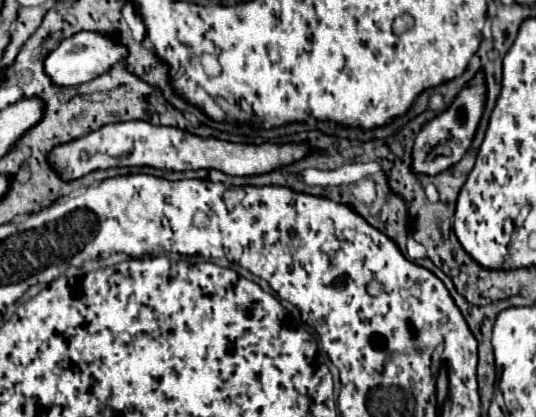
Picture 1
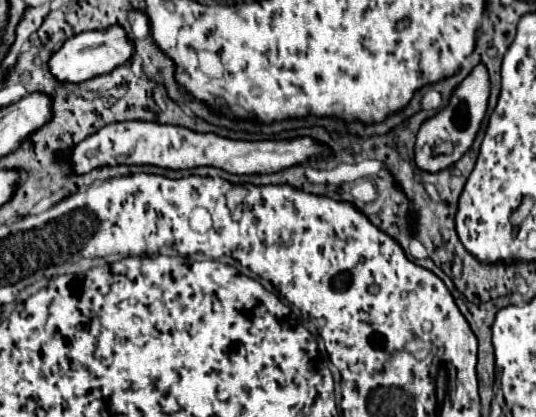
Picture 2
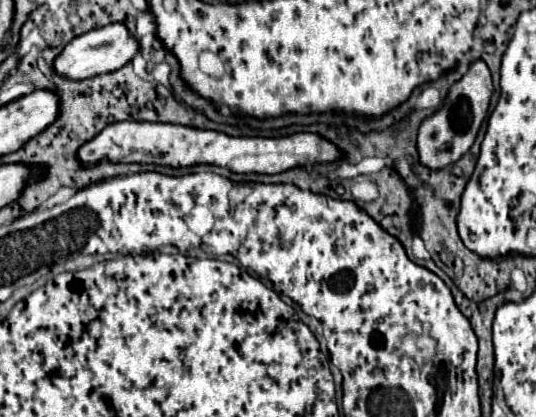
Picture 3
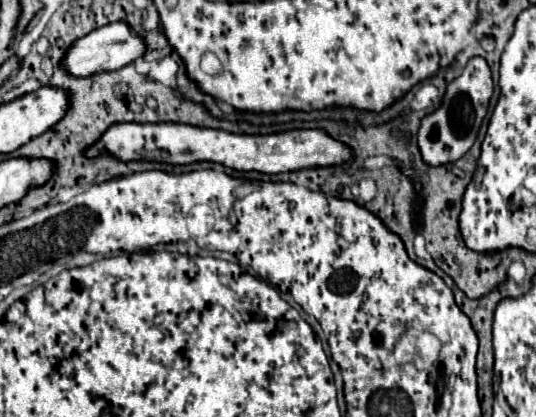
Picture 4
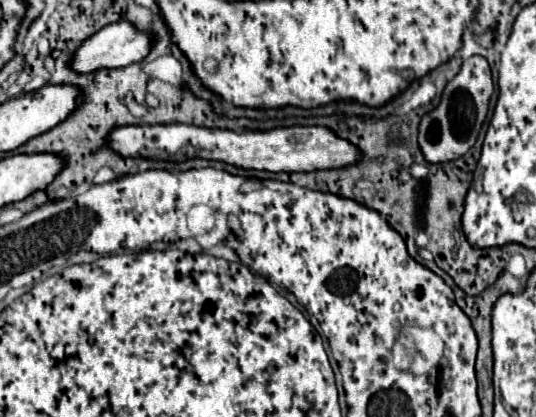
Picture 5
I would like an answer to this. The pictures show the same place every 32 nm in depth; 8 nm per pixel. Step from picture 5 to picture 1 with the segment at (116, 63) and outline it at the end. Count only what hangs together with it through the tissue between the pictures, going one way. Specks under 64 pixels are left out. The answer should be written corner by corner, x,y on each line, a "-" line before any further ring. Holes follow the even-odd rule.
78,32
70,38
62,40
60,46
44,58
44,72
48,74
52,84
56,84
60,88
78,86
78,84
84,84
84,82
108,72
114,62
120,62
124,58
126,58
126,48
116,44
116,40
102,36
98,32

